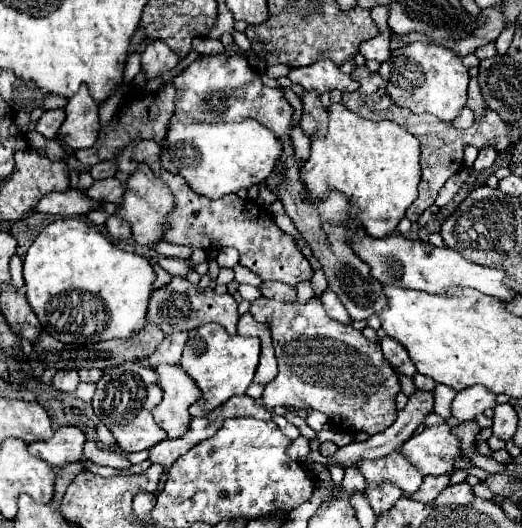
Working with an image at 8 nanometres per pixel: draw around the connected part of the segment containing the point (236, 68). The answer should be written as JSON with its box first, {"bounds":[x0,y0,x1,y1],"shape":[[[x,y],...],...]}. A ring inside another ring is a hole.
{"bounds":[172,53,294,143],"shape":[[[238,53],[228,55],[202,55],[192,65],[188,65],[172,81],[178,89],[176,117],[178,121],[244,121],[256,119],[276,135],[282,143],[284,137],[290,137],[294,127],[294,109],[284,99],[280,89],[266,87],[260,81],[260,75],[250,69],[248,61]],[[210,103],[212,107],[202,107]]]}

